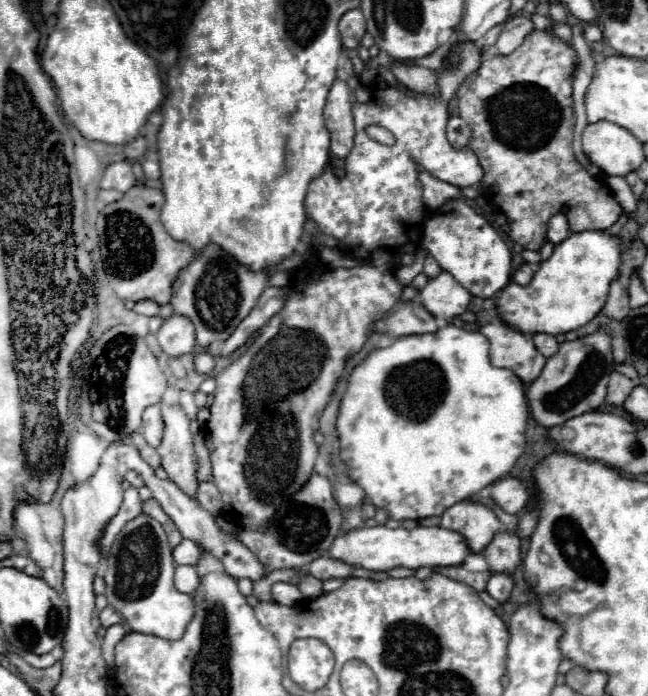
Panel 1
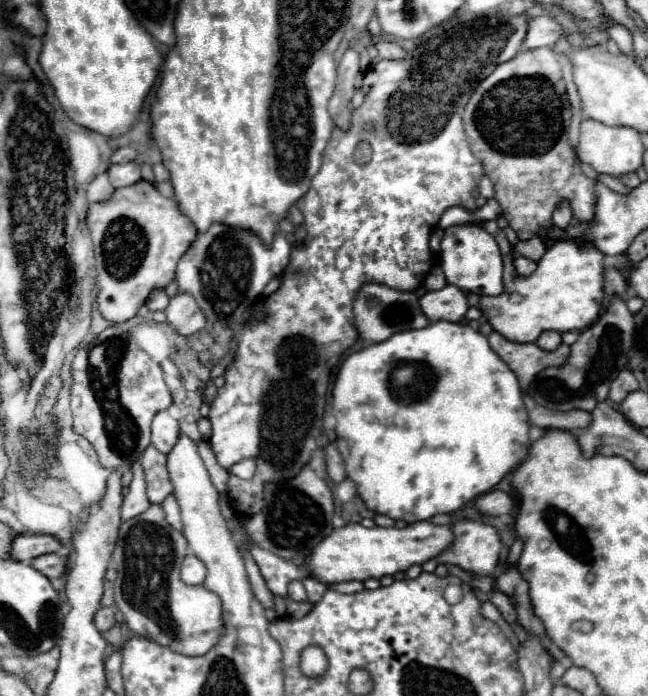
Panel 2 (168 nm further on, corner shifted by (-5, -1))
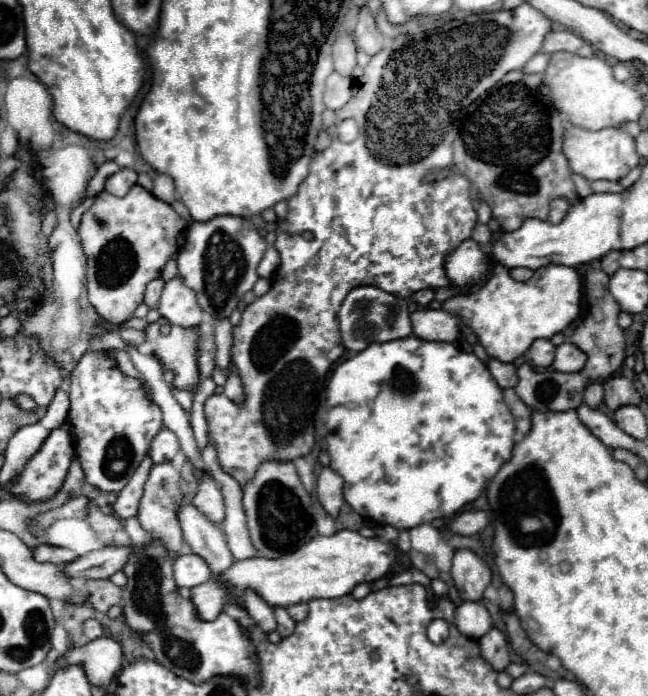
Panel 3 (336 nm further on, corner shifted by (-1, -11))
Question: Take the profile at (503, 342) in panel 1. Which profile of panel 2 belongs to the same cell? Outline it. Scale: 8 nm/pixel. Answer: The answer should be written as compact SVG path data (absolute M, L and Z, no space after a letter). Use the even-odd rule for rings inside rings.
M492 331L488 337L492 349L500 355L500 359L516 373L520 387L524 391L530 389L530 383L534 381L534 377L546 369L546 367L560 367L564 365L570 347L566 343L562 343L556 351L544 351L540 349L536 343L514 343L508 341L506 337L502 337L500 333Z

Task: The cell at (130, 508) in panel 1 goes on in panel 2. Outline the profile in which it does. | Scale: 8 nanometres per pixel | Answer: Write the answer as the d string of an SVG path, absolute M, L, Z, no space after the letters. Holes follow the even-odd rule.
M140 467L132 469L134 479L130 483L130 491L124 497L124 505L122 505L122 521L128 521L140 513L144 513L150 507L150 501L146 497L146 483L144 483L144 475Z

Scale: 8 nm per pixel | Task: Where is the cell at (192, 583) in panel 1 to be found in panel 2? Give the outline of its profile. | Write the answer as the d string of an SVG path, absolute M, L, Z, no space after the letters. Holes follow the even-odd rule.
M188 555L182 563L182 581L186 585L202 585L204 583L204 577L206 577L206 569L204 569L204 563L194 557L194 555Z

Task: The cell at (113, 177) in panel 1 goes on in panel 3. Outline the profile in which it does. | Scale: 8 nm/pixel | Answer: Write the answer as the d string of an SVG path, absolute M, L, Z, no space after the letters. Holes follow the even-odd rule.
M120 169L118 173L114 173L106 181L106 191L116 197L122 197L130 191L132 185L136 185L136 171L134 169Z

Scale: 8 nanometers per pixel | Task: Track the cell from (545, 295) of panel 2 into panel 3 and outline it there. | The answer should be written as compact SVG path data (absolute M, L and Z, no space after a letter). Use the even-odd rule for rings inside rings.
M496 263L484 285L468 293L452 295L442 303L442 309L454 317L458 315L458 319L476 333L488 357L512 363L528 351L532 341L562 333L578 317L580 297L580 277L572 267L546 265L536 269L528 281L514 281L508 271Z

